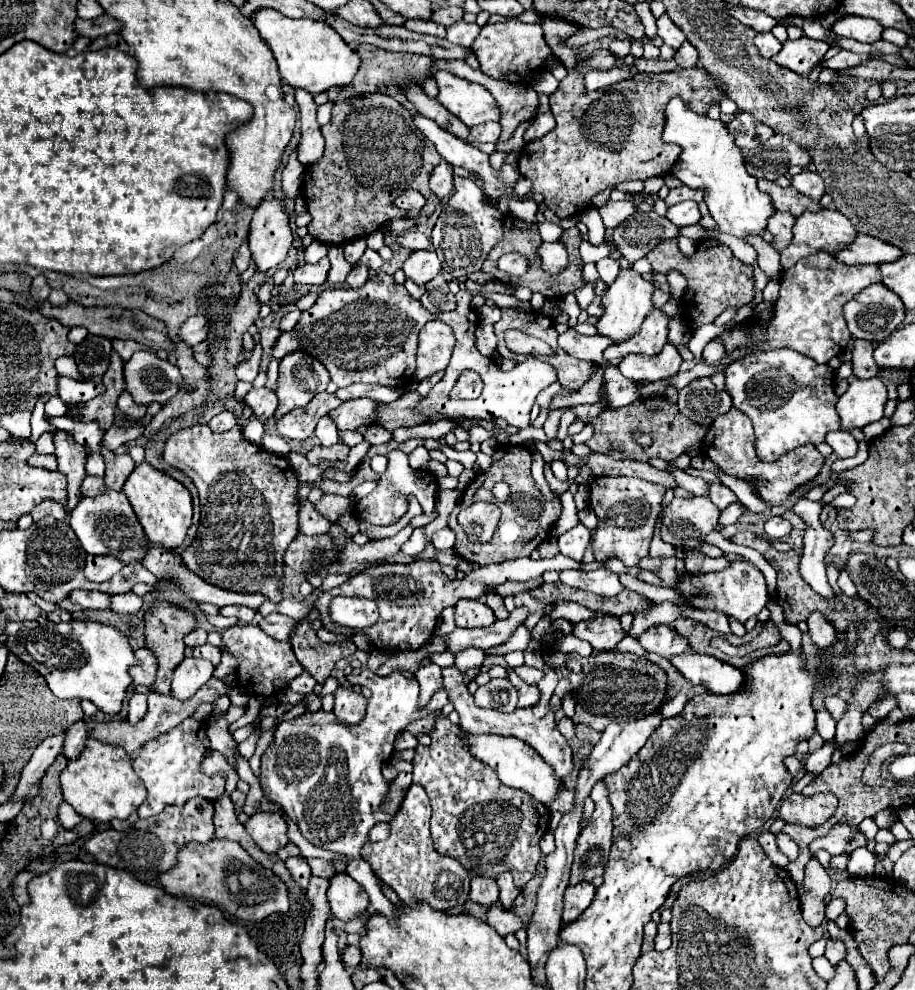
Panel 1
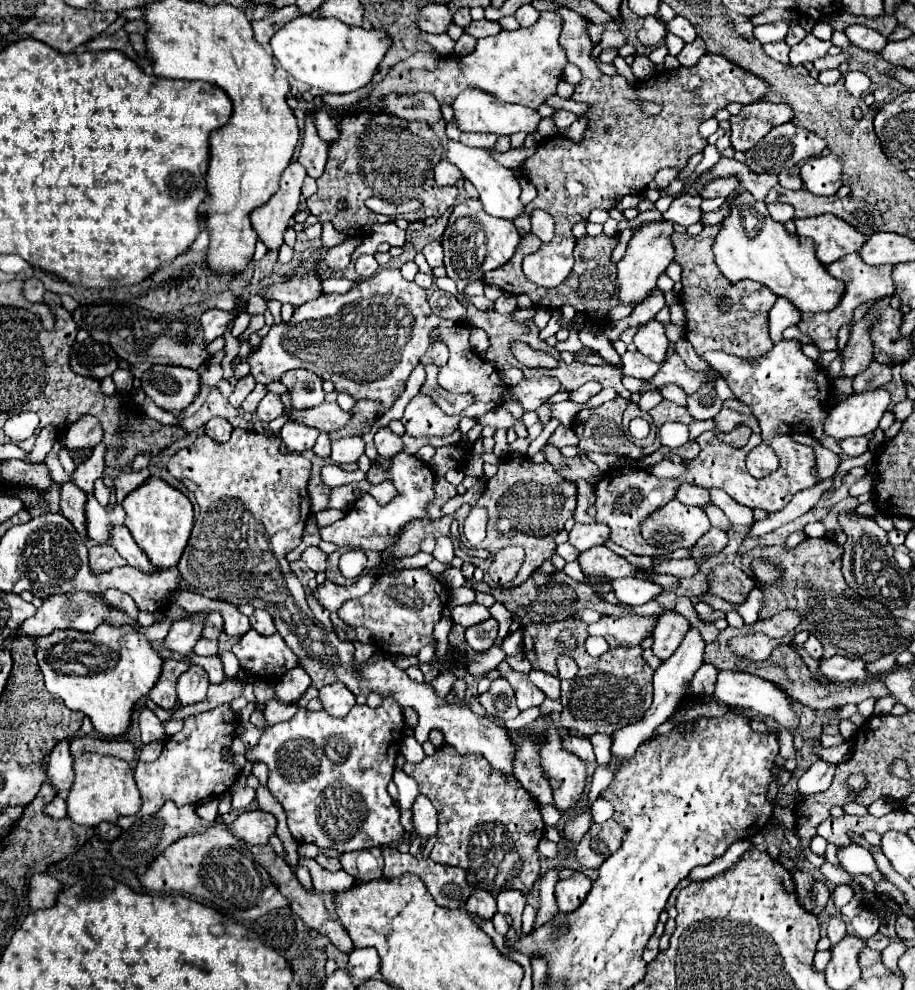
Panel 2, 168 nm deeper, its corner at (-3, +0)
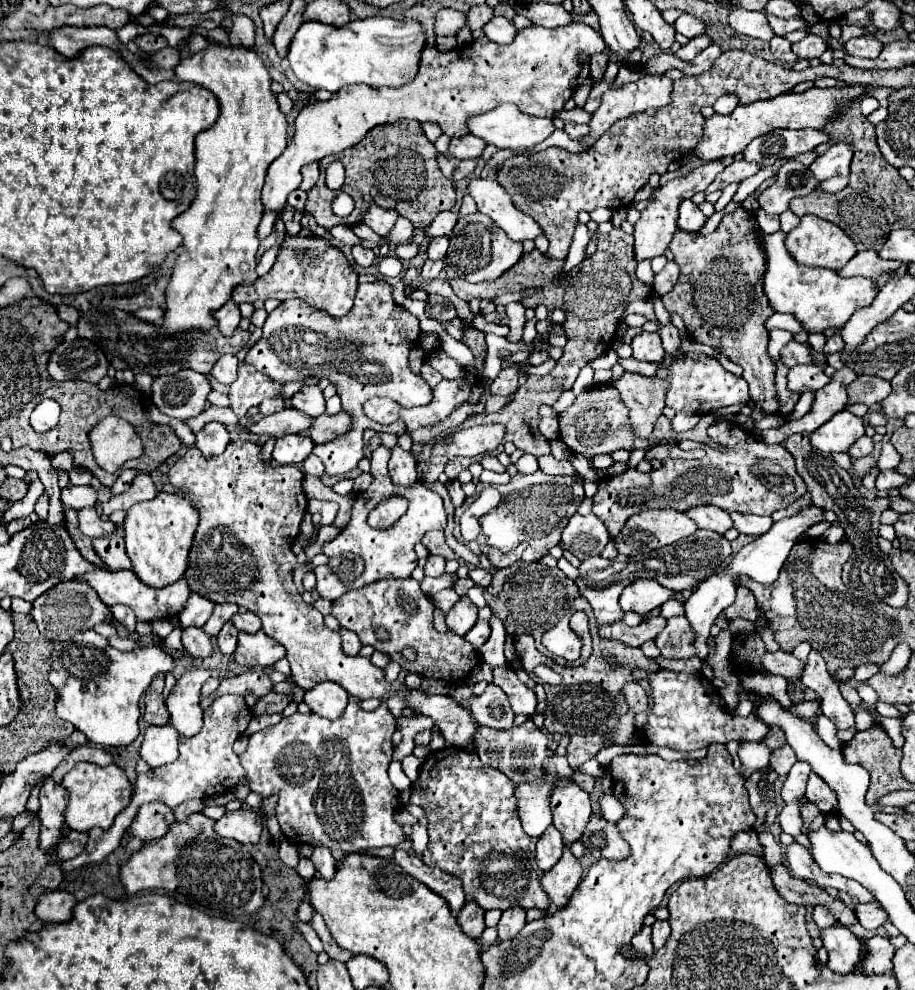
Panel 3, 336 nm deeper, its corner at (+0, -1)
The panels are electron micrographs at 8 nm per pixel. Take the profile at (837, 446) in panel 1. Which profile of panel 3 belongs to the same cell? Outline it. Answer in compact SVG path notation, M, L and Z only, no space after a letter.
M864 435L864 437L860 437L860 439L848 449L848 455L850 455L852 459L860 459L860 457L866 457L868 453L872 453L872 449L874 449L872 439Z

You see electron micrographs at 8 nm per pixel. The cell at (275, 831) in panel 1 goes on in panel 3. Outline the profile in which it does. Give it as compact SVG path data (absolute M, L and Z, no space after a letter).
M238 809L238 811L226 811L214 825L216 833L222 837L236 839L244 845L258 843L262 833L262 815L252 809Z

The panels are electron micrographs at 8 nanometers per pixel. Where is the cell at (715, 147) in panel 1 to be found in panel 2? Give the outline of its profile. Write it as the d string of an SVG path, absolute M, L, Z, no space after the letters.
M741 190L731 202L731 214L721 222L723 230L715 238L715 264L731 282L749 278L767 286L775 296L787 298L801 312L829 312L837 308L845 284L833 278L815 256L811 240L789 234L787 228L771 220L765 202L757 202L747 190Z

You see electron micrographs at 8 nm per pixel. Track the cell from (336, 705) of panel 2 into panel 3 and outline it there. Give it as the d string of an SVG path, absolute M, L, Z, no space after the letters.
M332 681L320 683L314 689L306 691L304 703L312 709L312 713L320 717L338 719L348 705L348 693L344 693L344 687L332 685Z

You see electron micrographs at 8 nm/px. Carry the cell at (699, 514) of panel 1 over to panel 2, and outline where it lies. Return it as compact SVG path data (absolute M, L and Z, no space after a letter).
M671 500L643 520L641 536L655 548L677 550L691 548L709 528L709 518L701 508Z

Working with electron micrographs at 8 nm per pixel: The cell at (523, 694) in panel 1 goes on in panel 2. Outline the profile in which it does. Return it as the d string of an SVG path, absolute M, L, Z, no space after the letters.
M501 662L497 666L497 670L513 686L515 696L517 696L517 706L521 710L527 710L527 708L533 708L533 706L541 706L541 702L545 700L545 694L533 682L529 682L527 674L515 672L507 662Z

